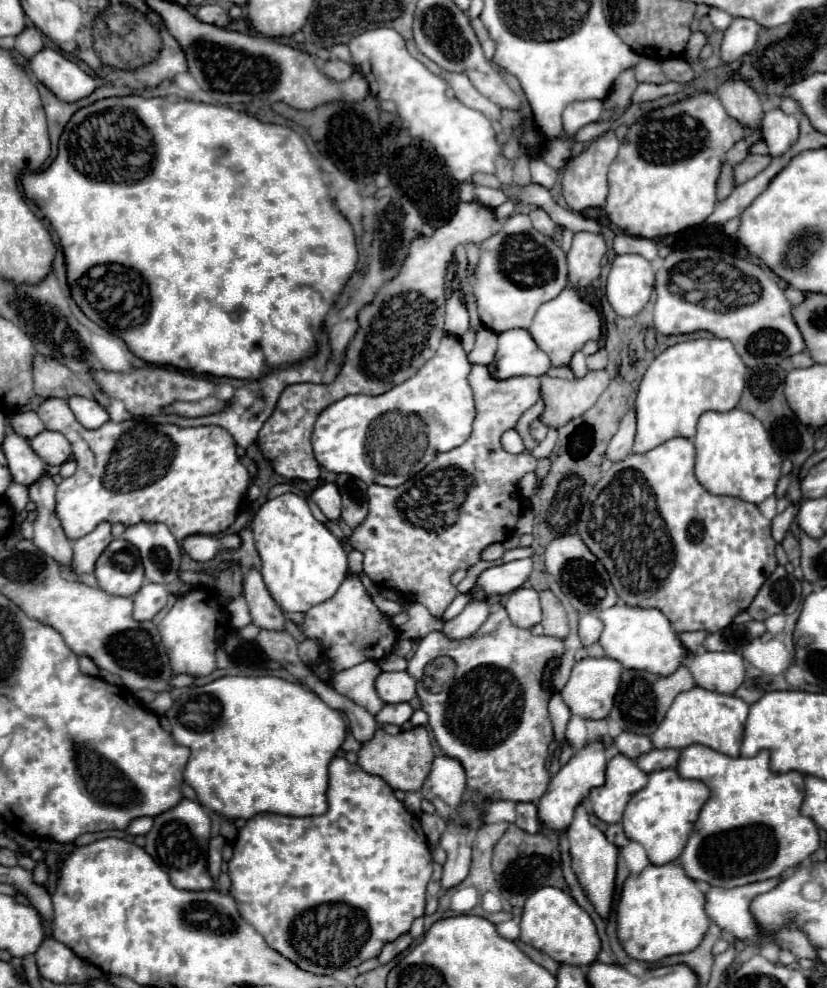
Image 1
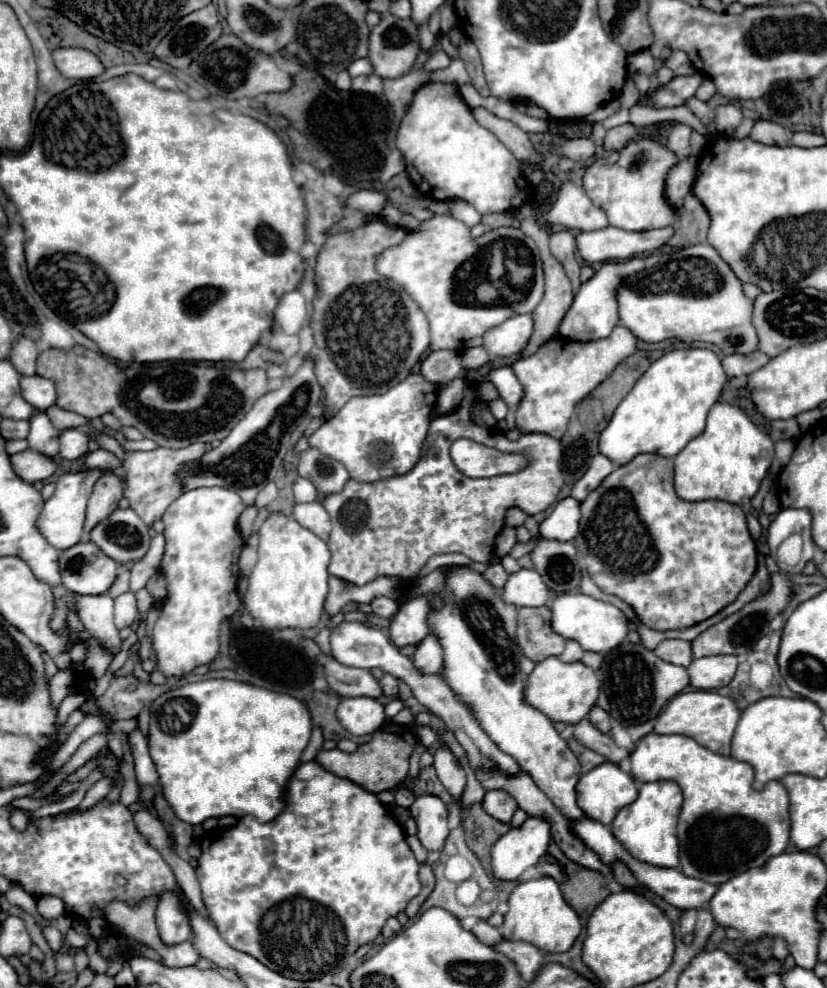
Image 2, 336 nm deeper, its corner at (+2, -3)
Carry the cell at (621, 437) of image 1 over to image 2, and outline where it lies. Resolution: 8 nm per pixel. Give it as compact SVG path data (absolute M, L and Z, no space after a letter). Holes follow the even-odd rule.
M598 453L598 455L592 459L590 469L576 481L576 485L574 485L574 489L572 489L572 497L578 499L578 501L584 501L584 499L588 497L588 493L594 491L612 471L614 471L614 463L612 463L606 455Z

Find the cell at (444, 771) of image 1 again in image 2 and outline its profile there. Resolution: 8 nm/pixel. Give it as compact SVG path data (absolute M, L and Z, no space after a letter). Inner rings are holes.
M420 795L410 813L418 825L418 839L428 851L442 851L448 829L448 809L436 795Z

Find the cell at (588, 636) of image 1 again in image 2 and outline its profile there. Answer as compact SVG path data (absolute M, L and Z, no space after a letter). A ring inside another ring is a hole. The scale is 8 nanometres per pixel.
M570 639L570 641L566 643L566 649L564 649L564 653L560 655L560 659L564 659L564 661L580 661L582 655L584 655L584 651L582 651L580 643L576 643L574 639Z

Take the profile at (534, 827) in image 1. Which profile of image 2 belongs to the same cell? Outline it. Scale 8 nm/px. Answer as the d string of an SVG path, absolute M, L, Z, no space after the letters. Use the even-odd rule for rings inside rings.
M488 791L482 801L482 809L502 823L510 823L518 805L516 805L514 797L508 795L506 791Z

